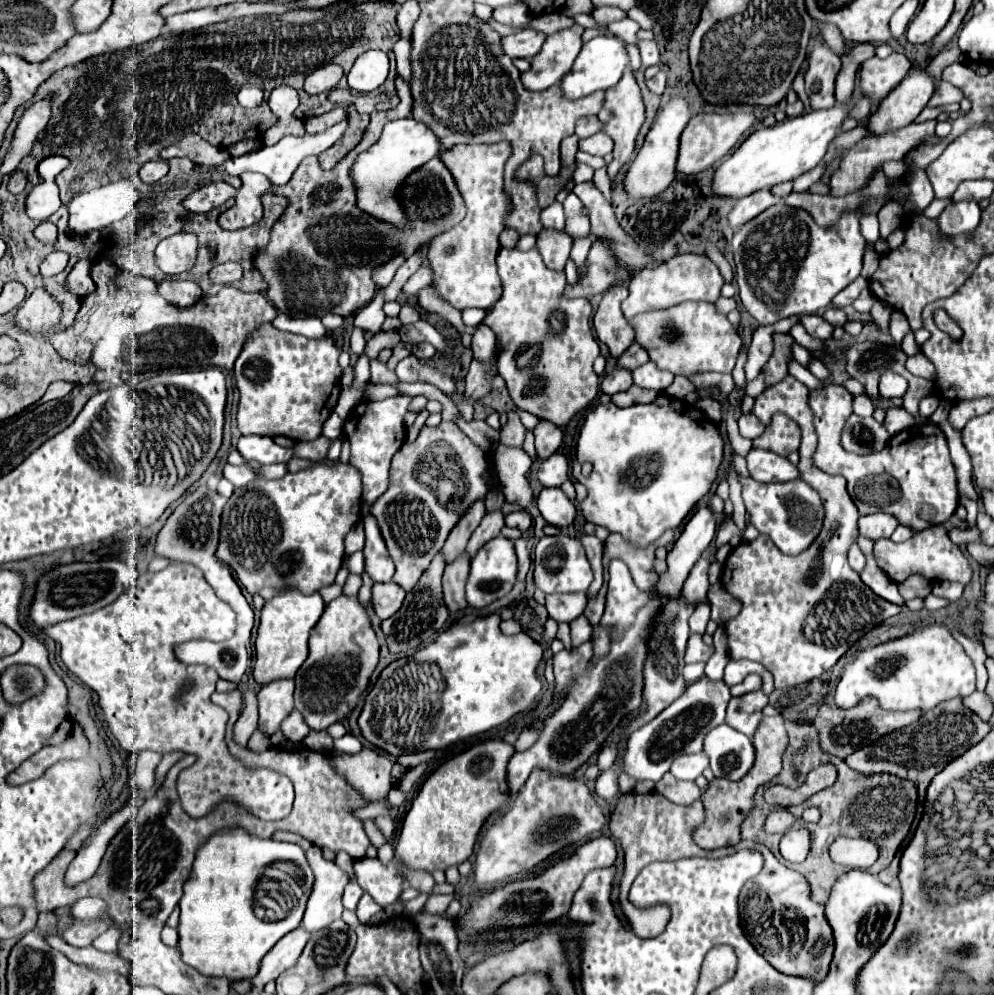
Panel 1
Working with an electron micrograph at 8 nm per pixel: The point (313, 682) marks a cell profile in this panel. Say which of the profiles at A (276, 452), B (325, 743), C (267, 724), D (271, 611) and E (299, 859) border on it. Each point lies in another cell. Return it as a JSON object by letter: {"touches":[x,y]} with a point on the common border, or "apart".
{"A":"apart","B":{"touches":[318,730]},"C":{"touches":[293,693]},"D":{"touches":[308,641]},"E":"apart"}

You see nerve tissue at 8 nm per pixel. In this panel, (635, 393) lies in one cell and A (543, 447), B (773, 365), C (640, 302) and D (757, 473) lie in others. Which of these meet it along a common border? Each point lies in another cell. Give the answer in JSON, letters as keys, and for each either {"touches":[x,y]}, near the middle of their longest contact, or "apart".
{"A":"apart","B":"apart","C":"apart","D":"apart"}

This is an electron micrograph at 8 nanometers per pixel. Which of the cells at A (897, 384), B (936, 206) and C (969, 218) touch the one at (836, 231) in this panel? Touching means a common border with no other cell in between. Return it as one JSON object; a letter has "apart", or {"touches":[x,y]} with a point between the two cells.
{"A":"apart","B":"apart","C":"apart"}

